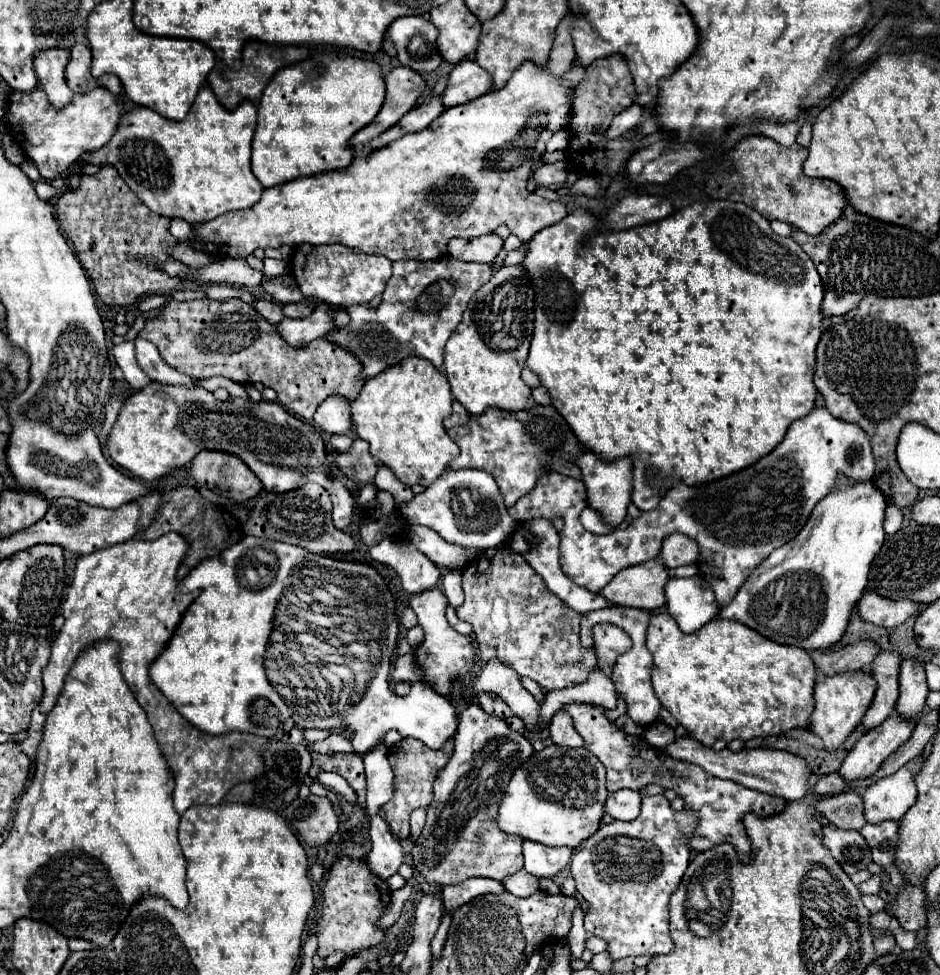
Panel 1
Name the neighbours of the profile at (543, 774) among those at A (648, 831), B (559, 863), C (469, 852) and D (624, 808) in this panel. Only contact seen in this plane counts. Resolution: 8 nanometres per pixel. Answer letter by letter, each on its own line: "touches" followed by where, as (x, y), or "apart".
A: touches (589, 837)
B: touches (548, 844)
C: touches (500, 800)
D: touches (604, 803)

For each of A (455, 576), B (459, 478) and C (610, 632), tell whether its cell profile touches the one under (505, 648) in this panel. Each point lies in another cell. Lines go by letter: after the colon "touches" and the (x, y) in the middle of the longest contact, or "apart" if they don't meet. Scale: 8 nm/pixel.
A: touches (462, 589)
B: touches (495, 546)
C: touches (595, 654)

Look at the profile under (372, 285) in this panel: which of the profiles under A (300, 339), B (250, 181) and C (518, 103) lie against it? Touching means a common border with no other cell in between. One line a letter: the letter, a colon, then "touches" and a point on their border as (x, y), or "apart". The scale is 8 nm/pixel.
A: touches (331, 304)
B: apart
C: touches (348, 247)

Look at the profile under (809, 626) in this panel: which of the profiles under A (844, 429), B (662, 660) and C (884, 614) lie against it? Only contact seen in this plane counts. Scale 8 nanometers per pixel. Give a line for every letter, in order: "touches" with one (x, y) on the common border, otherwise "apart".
A: touches (798, 532)
B: touches (762, 634)
C: touches (860, 596)

